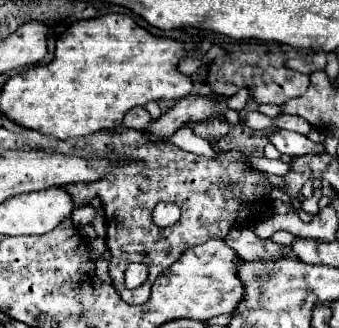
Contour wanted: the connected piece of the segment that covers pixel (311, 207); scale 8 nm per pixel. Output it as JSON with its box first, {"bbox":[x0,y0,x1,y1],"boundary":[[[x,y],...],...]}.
{"bbox":[300,189,322,215],"boundary":[[[314,189],[314,193],[312,193],[310,197],[306,197],[306,199],[300,201],[300,209],[302,209],[304,213],[308,213],[308,215],[316,215],[318,209],[320,209],[320,207],[318,207],[320,197],[322,197],[322,189]]]}

